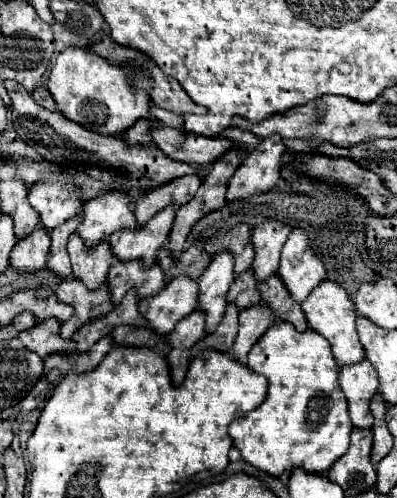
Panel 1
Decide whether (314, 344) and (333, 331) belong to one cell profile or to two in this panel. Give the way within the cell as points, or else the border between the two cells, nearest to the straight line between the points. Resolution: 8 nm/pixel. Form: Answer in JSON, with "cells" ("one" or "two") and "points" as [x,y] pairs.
{"cells":"two","points":[[308,327],[315,329],[328,340],[333,356],[340,367]]}

